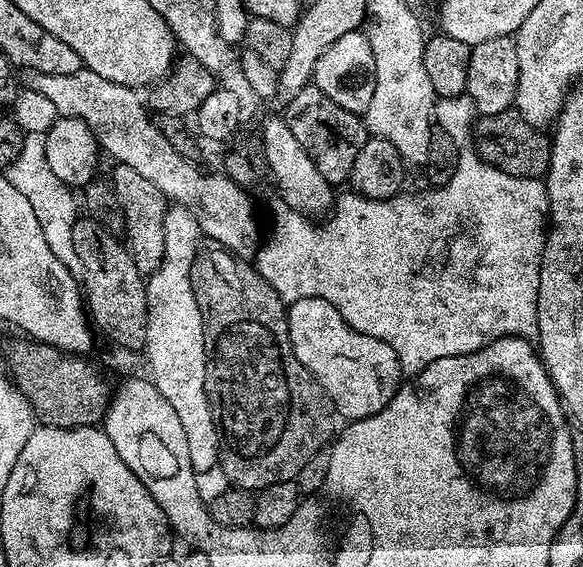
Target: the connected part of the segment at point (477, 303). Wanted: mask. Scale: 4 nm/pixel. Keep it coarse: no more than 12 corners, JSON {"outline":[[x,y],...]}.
{"outline":[[449,181],[282,209],[255,269],[402,375],[537,336],[549,197]]}

